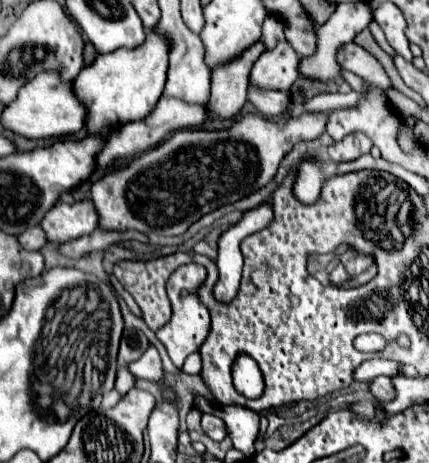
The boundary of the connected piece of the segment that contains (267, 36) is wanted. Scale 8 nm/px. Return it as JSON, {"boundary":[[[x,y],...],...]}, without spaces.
{"boundary":[[[267,16],[265,24],[263,24],[263,42],[267,44],[267,48],[275,48],[275,44],[279,40],[285,40],[283,36],[283,24],[279,24],[279,20],[275,20],[273,16]]]}

